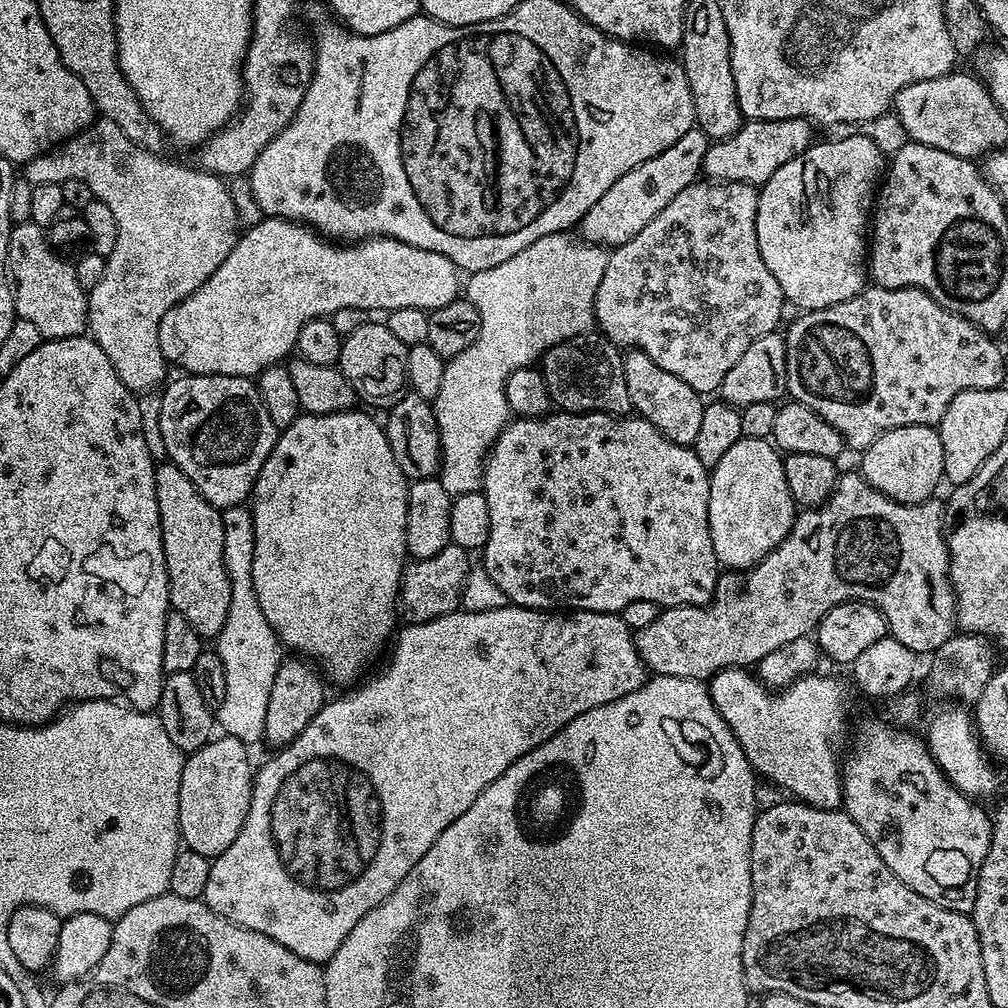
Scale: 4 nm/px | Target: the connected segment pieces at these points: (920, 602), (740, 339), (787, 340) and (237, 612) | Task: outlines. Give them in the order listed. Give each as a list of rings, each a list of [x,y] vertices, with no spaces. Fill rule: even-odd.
[[[852,470],[839,477],[836,481],[836,489],[830,494],[830,498],[819,508],[805,508],[796,517],[796,521],[790,526],[790,534],[786,534],[784,541],[774,550],[770,550],[752,568],[743,570],[721,571],[716,583],[716,593],[712,595],[709,604],[703,606],[686,606],[681,608],[665,608],[660,611],[658,618],[650,622],[650,626],[639,629],[635,633],[634,639],[636,649],[642,658],[645,669],[651,670],[657,676],[677,676],[678,678],[690,678],[707,682],[712,677],[717,676],[722,670],[727,668],[751,669],[760,663],[766,654],[778,650],[778,646],[786,646],[786,642],[794,642],[794,638],[815,633],[816,625],[834,606],[842,602],[851,600],[865,600],[867,604],[873,604],[879,608],[880,613],[886,618],[888,623],[888,635],[893,636],[902,646],[907,646],[909,650],[914,650],[918,654],[931,654],[942,646],[942,642],[949,640],[957,631],[956,623],[956,593],[952,586],[952,579],[948,576],[948,542],[946,539],[946,504],[943,499],[933,498],[924,500],[921,504],[899,504],[888,496],[882,495],[870,482],[866,482],[859,471]]]
[[[721,180],[719,182],[697,182],[686,186],[670,202],[666,202],[659,214],[654,214],[630,242],[619,244],[617,248],[611,249],[606,262],[606,274],[602,274],[602,282],[598,282],[598,294],[594,298],[594,324],[597,329],[613,344],[624,350],[635,350],[642,354],[650,354],[662,370],[670,370],[674,378],[682,378],[686,386],[690,386],[695,392],[707,394],[715,393],[720,387],[722,378],[732,369],[734,362],[750,350],[753,342],[758,342],[766,334],[777,331],[781,327],[782,302],[785,300],[782,294],[782,286],[778,286],[778,278],[766,270],[766,262],[762,262],[762,254],[758,250],[758,234],[756,233],[756,215],[758,214],[758,198],[760,193],[757,185],[743,184],[742,182],[730,182]]]
[[[879,286],[865,287],[863,292],[859,292],[854,298],[846,302],[838,302],[829,308],[813,308],[805,311],[795,321],[789,323],[783,333],[784,345],[786,346],[786,374],[788,375],[787,395],[795,403],[810,406],[814,414],[818,414],[838,434],[843,438],[845,445],[849,449],[853,448],[856,454],[863,453],[865,448],[869,448],[875,440],[882,434],[886,434],[895,428],[902,426],[914,426],[915,424],[939,425],[942,414],[946,414],[946,406],[954,398],[954,394],[962,394],[962,390],[990,390],[1001,387],[1004,380],[1004,356],[1000,353],[1000,348],[995,344],[993,337],[989,333],[982,331],[978,326],[974,326],[966,318],[946,310],[930,294],[926,294],[921,288],[881,288]]]
[[[247,503],[235,504],[221,511],[222,546],[224,547],[224,565],[230,578],[230,610],[226,614],[226,626],[222,626],[219,636],[215,637],[214,650],[222,658],[222,667],[226,669],[226,698],[218,705],[218,728],[225,736],[238,738],[243,744],[255,746],[264,740],[266,730],[266,705],[270,702],[270,689],[274,687],[274,674],[282,662],[282,645],[275,630],[266,622],[262,606],[258,606],[258,594],[254,594],[254,518]]]

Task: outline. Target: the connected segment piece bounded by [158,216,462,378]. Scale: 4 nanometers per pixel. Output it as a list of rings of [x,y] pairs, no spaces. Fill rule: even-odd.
[[[279,216],[260,218],[260,221],[249,232],[248,229],[241,231],[234,250],[230,250],[230,254],[226,254],[226,262],[222,262],[222,266],[218,266],[218,270],[214,270],[214,274],[210,274],[210,278],[206,278],[206,282],[202,282],[202,286],[198,286],[198,290],[194,290],[189,296],[182,298],[182,302],[178,302],[170,310],[166,310],[166,314],[162,314],[162,322],[158,326],[158,342],[165,361],[169,365],[177,364],[185,373],[197,376],[256,378],[259,377],[262,369],[268,368],[271,364],[281,363],[285,359],[283,356],[288,351],[291,353],[295,349],[298,330],[302,330],[302,326],[306,322],[331,317],[333,312],[341,310],[343,307],[360,307],[367,310],[381,308],[381,313],[384,314],[398,310],[402,306],[414,306],[425,310],[441,308],[454,302],[461,295],[462,276],[460,280],[459,275],[461,276],[461,273],[456,265],[450,262],[450,258],[446,258],[442,254],[434,254],[430,250],[422,250],[418,246],[410,246],[401,240],[390,240],[387,236],[378,236],[359,242],[344,242],[337,246],[331,239],[317,234],[313,229],[295,220],[282,220]]]

